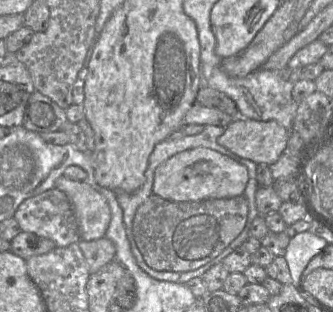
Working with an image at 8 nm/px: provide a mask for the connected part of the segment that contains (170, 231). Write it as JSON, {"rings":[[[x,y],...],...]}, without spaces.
{"rings":[[[150,195],[137,209],[132,233],[146,264],[157,271],[184,273],[217,257],[246,226],[249,213],[244,195],[232,198],[174,202]]]}

